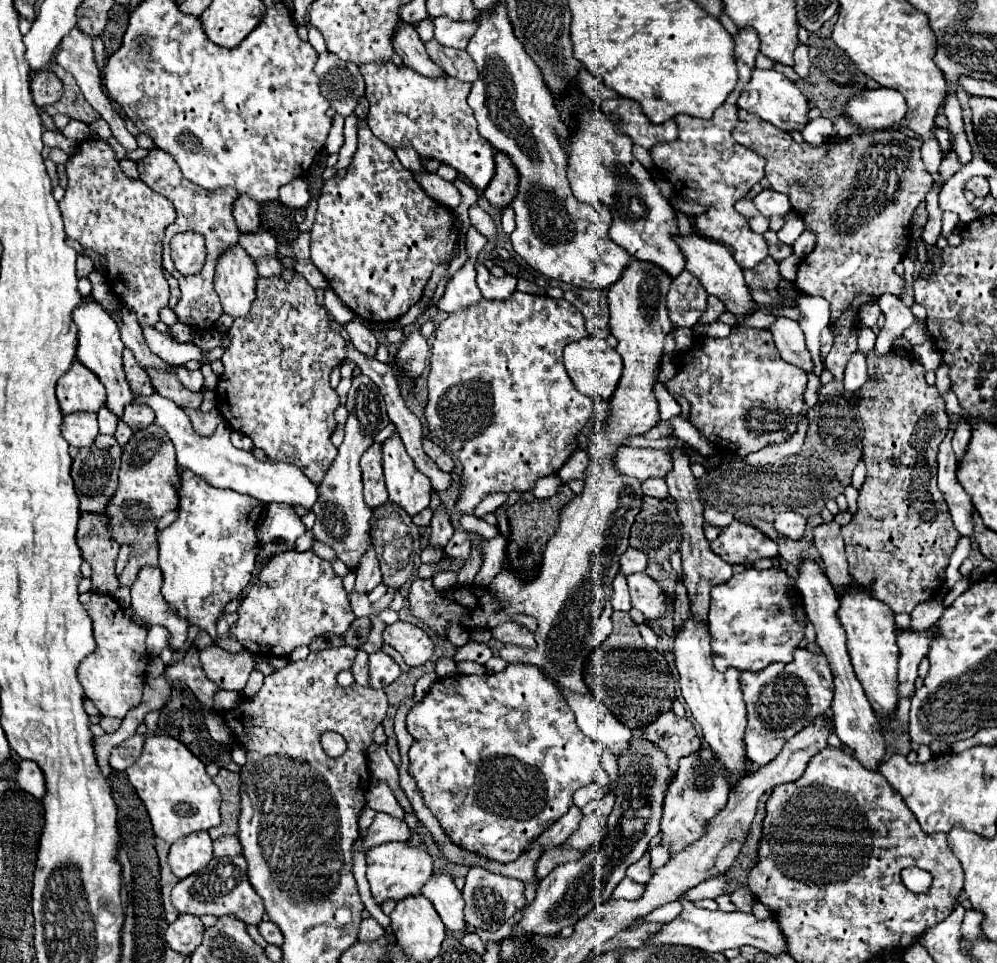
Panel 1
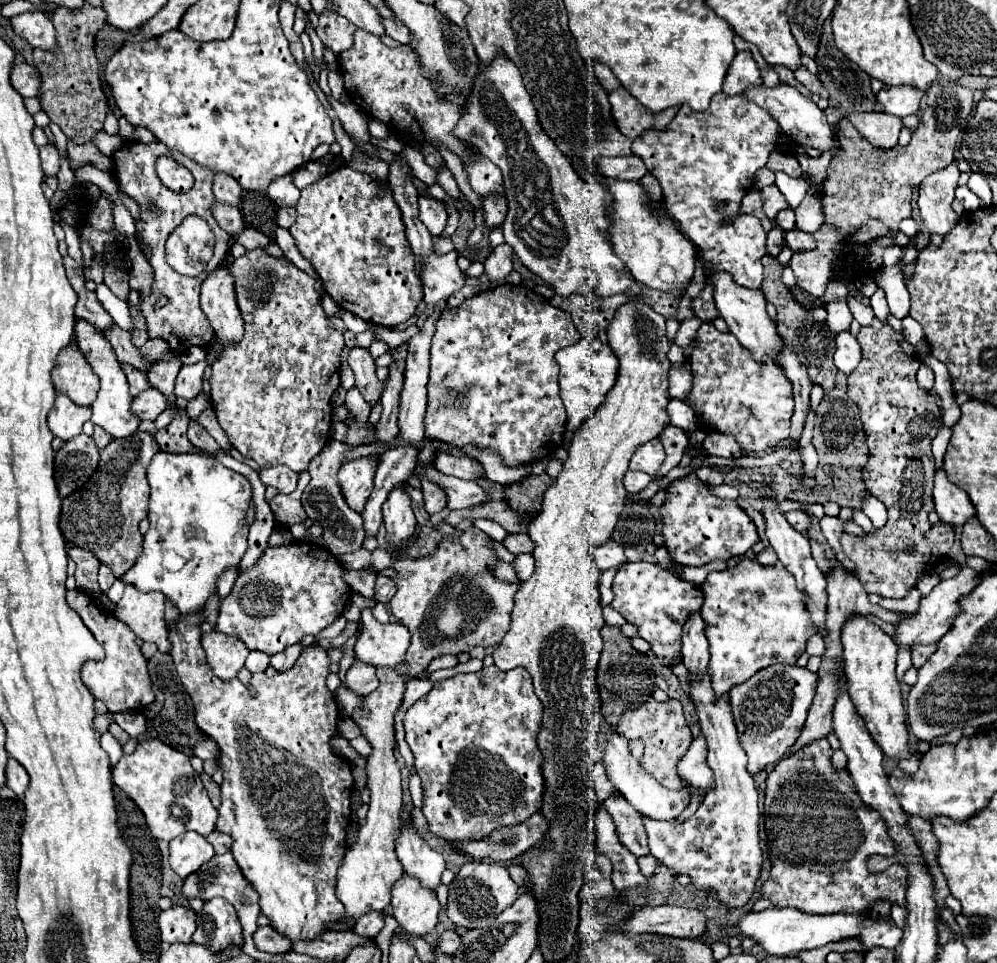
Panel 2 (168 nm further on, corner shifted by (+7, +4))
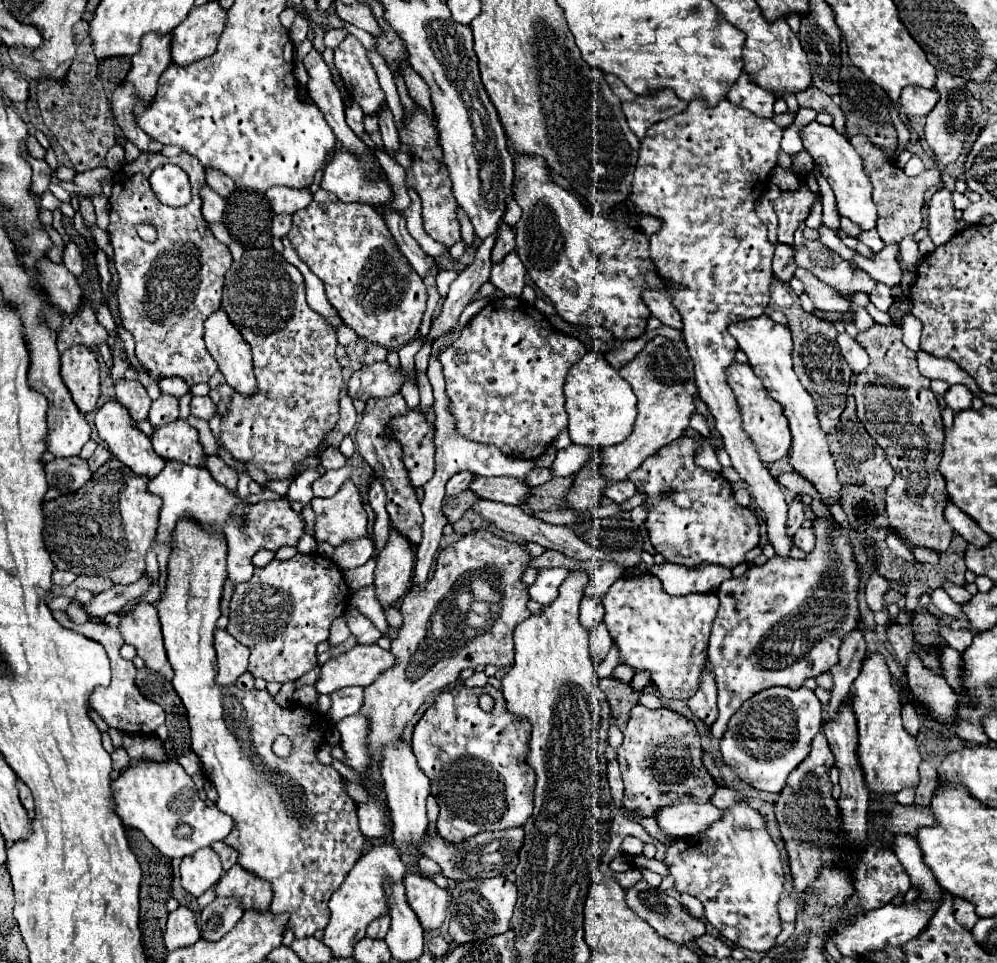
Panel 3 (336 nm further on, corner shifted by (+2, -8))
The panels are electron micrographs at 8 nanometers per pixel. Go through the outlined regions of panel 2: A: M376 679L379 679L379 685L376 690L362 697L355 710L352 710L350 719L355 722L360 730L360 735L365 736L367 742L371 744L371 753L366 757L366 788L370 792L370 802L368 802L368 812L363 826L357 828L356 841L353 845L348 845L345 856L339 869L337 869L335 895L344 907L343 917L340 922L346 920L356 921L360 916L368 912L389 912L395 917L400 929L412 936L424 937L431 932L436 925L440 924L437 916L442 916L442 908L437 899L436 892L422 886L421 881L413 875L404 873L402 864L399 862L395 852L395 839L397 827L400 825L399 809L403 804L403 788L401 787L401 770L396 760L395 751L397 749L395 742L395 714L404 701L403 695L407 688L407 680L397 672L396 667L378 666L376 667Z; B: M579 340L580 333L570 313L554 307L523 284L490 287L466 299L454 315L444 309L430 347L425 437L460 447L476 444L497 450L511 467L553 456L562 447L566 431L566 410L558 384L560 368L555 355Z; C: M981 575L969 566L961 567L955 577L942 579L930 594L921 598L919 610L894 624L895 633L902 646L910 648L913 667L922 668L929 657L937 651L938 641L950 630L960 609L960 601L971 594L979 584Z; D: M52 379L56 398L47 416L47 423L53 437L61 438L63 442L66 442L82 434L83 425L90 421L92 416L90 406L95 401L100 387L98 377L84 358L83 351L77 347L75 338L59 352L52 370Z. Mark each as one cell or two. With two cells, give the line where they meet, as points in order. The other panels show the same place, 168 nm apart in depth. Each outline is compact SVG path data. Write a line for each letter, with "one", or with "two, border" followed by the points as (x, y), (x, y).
A: two, border (404, 873), (393, 884), (391, 889), (390, 909)
B: one
C: two, border (937, 642), (912, 644), (909, 647)
D: two, border (56, 391), (62, 391), (78, 405), (89, 407)

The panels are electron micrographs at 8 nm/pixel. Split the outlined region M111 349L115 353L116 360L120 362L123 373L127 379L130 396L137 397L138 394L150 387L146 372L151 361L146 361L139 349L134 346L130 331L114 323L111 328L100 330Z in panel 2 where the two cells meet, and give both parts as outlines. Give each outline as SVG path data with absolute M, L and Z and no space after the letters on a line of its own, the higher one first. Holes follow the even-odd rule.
M114 323L111 328L100 330L100 332L108 340L115 353L116 360L120 364L130 364L132 367L143 371L143 373L147 372L152 362L146 361L140 354L139 349L134 346L130 331Z
M130 364L120 365L129 384L131 397L137 397L137 395L145 391L147 387L150 387L149 382L147 381L148 376L146 376L146 373L132 367Z

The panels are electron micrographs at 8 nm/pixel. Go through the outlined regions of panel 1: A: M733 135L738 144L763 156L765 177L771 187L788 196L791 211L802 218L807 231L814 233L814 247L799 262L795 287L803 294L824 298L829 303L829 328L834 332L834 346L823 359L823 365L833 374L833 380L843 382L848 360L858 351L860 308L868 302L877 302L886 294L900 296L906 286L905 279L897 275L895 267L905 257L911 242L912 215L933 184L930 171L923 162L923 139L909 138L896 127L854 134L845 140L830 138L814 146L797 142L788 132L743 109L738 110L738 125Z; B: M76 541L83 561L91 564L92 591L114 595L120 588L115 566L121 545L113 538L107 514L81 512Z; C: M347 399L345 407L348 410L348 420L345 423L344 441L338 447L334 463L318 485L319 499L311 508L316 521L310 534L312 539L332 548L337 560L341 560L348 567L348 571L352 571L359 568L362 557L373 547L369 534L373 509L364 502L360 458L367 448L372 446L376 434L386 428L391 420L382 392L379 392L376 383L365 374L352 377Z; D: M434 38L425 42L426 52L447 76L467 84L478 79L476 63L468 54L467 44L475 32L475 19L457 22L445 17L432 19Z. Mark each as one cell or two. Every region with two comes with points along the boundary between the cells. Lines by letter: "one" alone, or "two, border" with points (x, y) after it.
A: one
B: one
C: one
D: two, border (434, 37), (446, 46), (458, 47), (464, 50)

